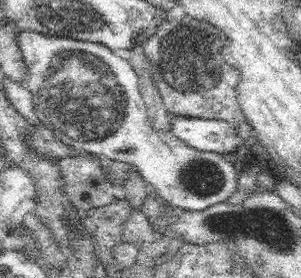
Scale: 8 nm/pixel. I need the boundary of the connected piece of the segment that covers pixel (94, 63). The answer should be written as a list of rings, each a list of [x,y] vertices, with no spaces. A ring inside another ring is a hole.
[[[30,29],[18,32],[16,42],[27,66],[26,85],[33,94],[36,117],[39,119],[41,126],[52,130],[54,136],[64,142],[67,146],[96,155],[104,161],[113,160],[116,162],[122,162],[122,164],[125,163],[126,165],[131,165],[138,169],[140,175],[144,177],[145,182],[157,191],[158,196],[162,197],[173,207],[180,207],[187,211],[203,211],[210,208],[210,206],[214,206],[214,204],[228,201],[228,198],[234,194],[234,190],[236,190],[238,184],[238,165],[234,164],[233,161],[226,161],[220,153],[200,152],[199,150],[188,146],[182,141],[182,139],[180,139],[180,137],[176,137],[176,135],[172,135],[168,132],[156,132],[150,123],[148,123],[146,103],[139,92],[139,78],[136,71],[134,71],[128,60],[123,60],[114,55],[113,50],[109,49],[108,46],[102,45],[98,42],[78,40],[70,37],[43,35],[42,33]]]

